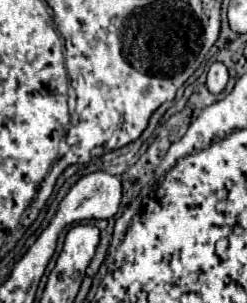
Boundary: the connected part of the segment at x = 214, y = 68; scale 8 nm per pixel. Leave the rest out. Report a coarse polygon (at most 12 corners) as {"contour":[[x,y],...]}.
{"contour":[[213,62],[207,72],[211,94],[225,90],[229,74],[223,62]]}

